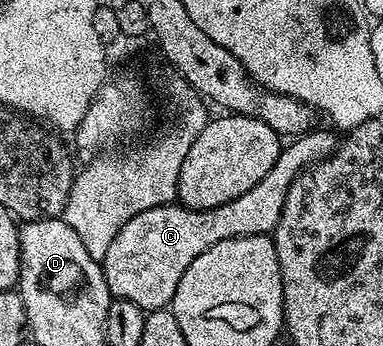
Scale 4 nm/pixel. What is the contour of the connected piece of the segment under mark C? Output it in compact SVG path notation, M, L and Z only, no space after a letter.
M315 128L288 141L291 143L280 149L273 168L265 172L264 178L257 180L245 196L229 200L229 204L208 210L188 210L182 204L172 204L149 208L149 212L133 216L133 220L113 236L113 244L109 244L109 252L105 252L101 263L112 299L129 300L144 312L170 307L177 284L181 284L181 276L185 276L185 268L189 268L201 252L213 248L213 244L221 244L221 240L244 234L270 235L279 223L281 208L293 180L320 158L334 154L337 138L327 130Z

